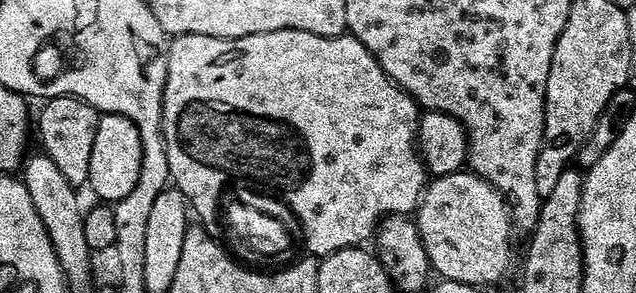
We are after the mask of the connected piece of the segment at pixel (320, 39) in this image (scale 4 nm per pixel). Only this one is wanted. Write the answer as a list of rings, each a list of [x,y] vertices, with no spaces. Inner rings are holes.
[[[272,30],[244,38],[212,38],[204,34],[184,34],[169,41],[166,50],[166,81],[162,91],[162,142],[168,156],[168,170],[173,187],[180,189],[186,203],[199,216],[201,227],[214,237],[214,208],[218,208],[218,192],[226,184],[238,188],[238,196],[250,204],[250,192],[258,204],[274,204],[274,196],[282,196],[286,204],[294,204],[294,213],[305,224],[303,242],[305,251],[315,258],[332,254],[336,250],[357,248],[373,237],[378,224],[385,216],[401,216],[417,209],[418,201],[426,190],[428,173],[416,147],[416,133],[420,109],[411,96],[392,83],[368,50],[355,36],[321,36],[304,30]]]

